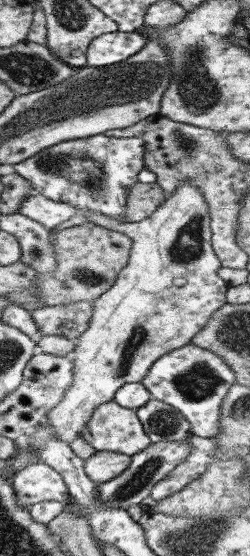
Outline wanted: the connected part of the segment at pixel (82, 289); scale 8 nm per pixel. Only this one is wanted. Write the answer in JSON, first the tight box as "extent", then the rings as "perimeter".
{"extent":[33,223,133,306],"perimeter":[[[96,223],[59,230],[53,240],[57,267],[53,272],[38,274],[33,282],[48,306],[95,301],[114,284],[118,273],[127,265],[133,246],[129,236]]]}

